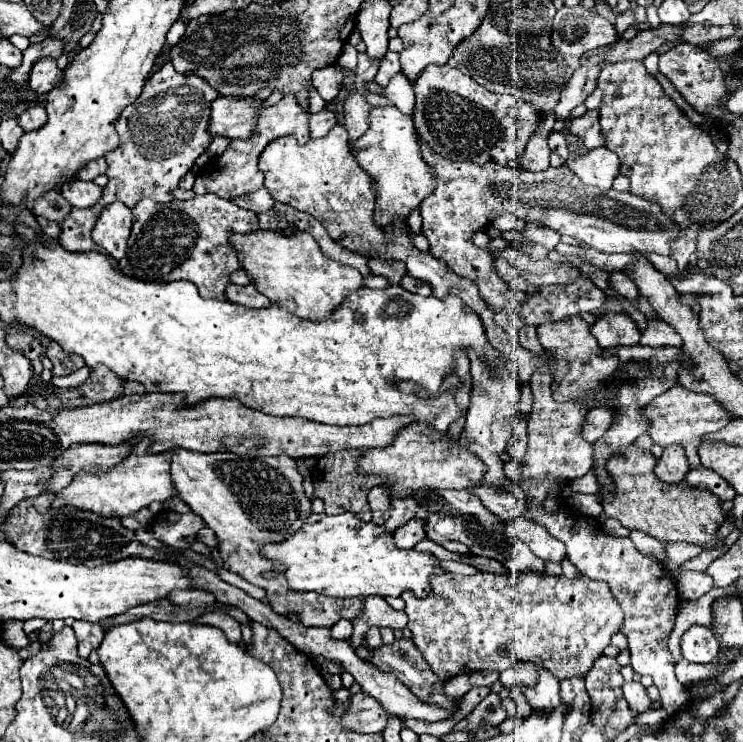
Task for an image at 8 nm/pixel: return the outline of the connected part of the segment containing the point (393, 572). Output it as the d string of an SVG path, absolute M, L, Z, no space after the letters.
M344 512L338 516L326 516L320 522L304 524L300 532L296 532L292 538L288 538L282 544L268 544L262 548L262 554L266 558L272 558L274 562L286 564L286 578L292 590L312 590L318 594L334 596L334 598L354 598L354 596L400 596L404 590L414 592L418 598L424 598L432 592L430 576L434 574L446 574L442 566L436 564L436 558L430 552L418 552L416 548L400 550L394 544L394 536L384 530L384 526L378 526L374 522L364 522L356 518L352 512Z

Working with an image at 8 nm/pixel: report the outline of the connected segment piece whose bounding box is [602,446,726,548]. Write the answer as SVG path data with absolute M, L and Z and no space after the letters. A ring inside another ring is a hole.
M632 446L632 454L634 458L618 454L606 462L606 470L616 488L612 492L602 490L606 518L616 518L628 530L646 532L660 542L694 542L704 548L724 544L724 540L716 540L716 530L724 522L726 514L720 508L720 500L712 492L686 486L684 482L666 484L654 474L658 458L654 458L652 452L642 452Z

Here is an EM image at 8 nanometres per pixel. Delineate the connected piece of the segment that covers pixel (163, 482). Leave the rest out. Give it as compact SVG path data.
M144 438L134 452L124 458L114 470L100 472L100 474L78 474L68 488L56 494L52 508L60 506L74 506L78 510L90 510L104 516L128 516L138 512L140 508L150 506L150 502L164 502L176 496L176 488L170 474L170 450L160 454L150 454L148 448L152 446L152 438Z

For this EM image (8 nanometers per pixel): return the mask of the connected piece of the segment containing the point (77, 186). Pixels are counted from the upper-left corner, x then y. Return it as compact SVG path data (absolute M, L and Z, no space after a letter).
M68 180L60 186L60 192L62 196L70 202L70 206L76 206L76 208L88 208L92 206L94 202L98 202L102 190L100 186L96 186L94 182L84 182L84 180Z

